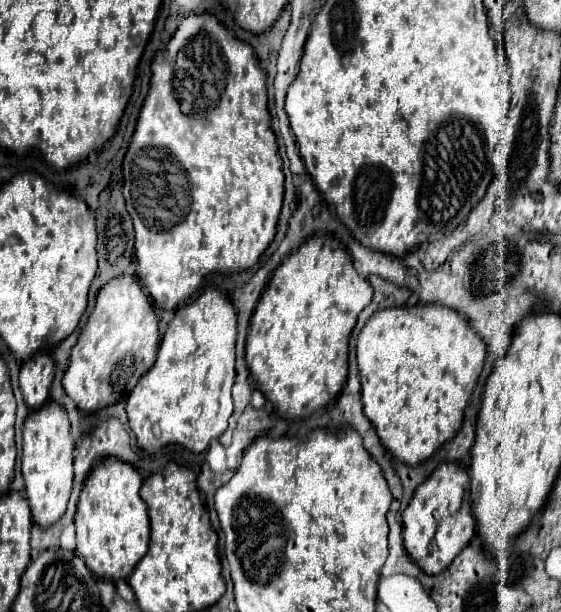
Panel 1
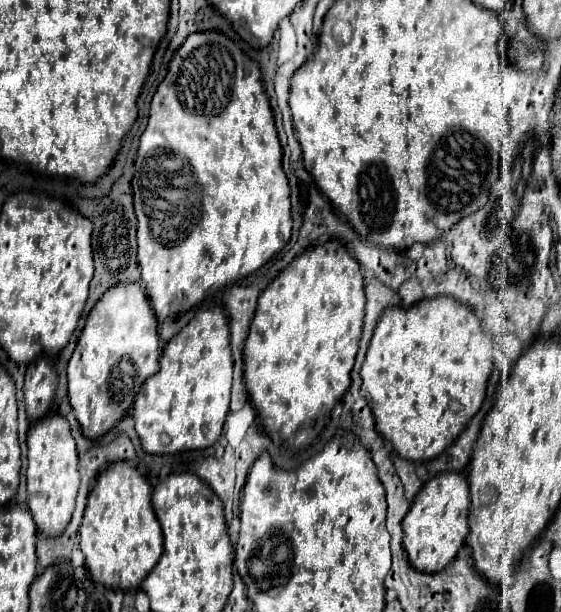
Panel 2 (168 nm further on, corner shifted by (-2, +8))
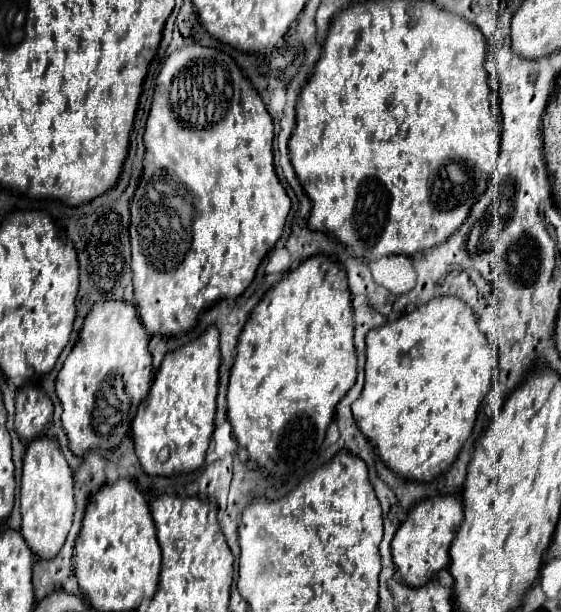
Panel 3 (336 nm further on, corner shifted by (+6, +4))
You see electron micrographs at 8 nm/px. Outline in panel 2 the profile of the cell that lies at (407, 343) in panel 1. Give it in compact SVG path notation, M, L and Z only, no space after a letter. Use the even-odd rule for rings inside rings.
M450 295L422 299L408 309L388 307L380 315L362 365L360 395L372 409L378 433L392 443L400 457L408 461L434 459L460 435L484 401L486 381L492 371L492 347L494 343L482 331L474 311Z

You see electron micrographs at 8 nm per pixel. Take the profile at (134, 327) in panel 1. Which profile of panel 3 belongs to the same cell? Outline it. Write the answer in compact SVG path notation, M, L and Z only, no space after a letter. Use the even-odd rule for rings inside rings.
M100 303L84 319L80 337L56 379L56 393L64 407L62 423L74 455L80 457L90 449L114 451L128 435L136 409L152 385L148 341L150 335L130 303Z

